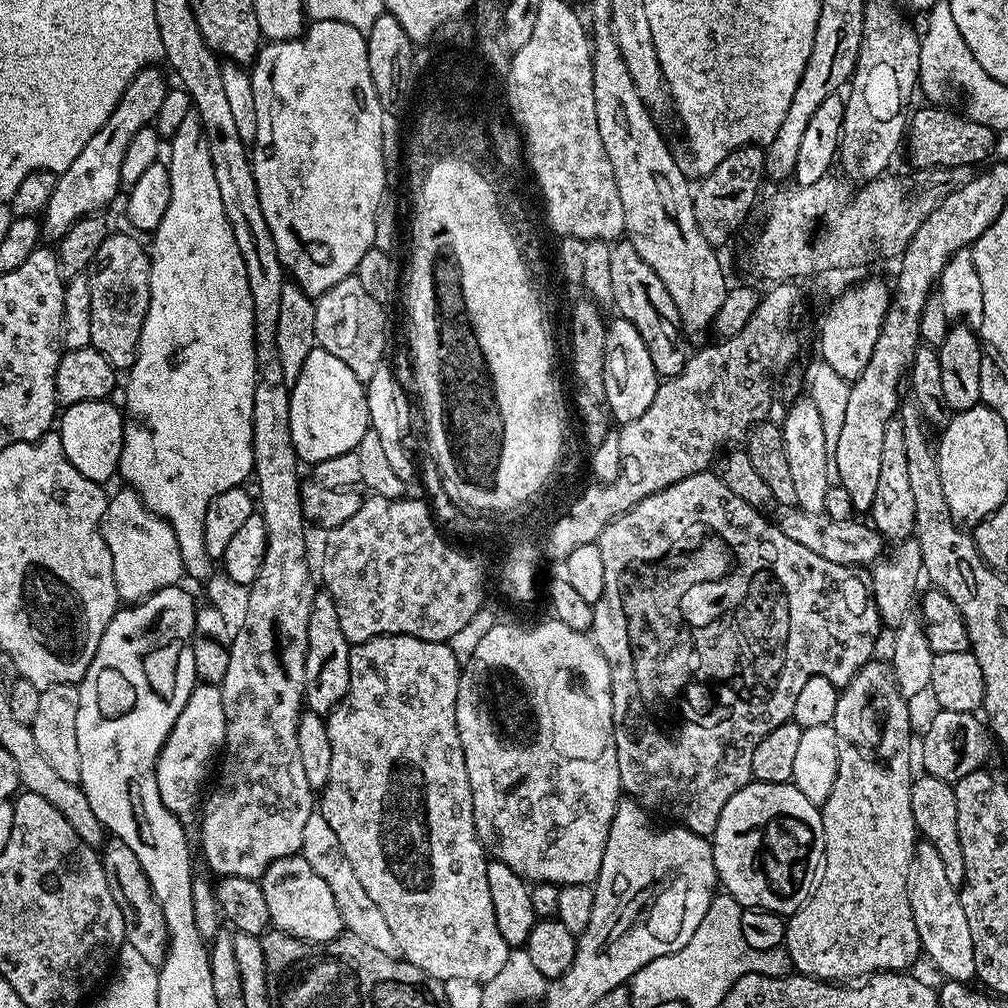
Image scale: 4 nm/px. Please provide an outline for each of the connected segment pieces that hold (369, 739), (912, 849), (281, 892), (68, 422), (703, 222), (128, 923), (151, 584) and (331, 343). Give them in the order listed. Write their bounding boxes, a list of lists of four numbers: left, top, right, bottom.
[[318,636,510,984],[782,663,922,982],[259,854,345,944],[58,400,124,485],[692,144,764,246],[99,838,168,965],[100,486,186,602],[314,275,388,381]]

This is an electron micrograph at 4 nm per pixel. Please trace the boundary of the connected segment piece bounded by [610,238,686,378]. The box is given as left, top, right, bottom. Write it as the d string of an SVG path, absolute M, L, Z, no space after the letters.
M621 239L612 244L610 254L610 286L614 286L612 304L617 308L619 319L630 322L638 334L642 334L642 342L646 342L646 350L650 354L650 362L654 366L657 377L676 376L684 365L686 351L676 339L681 339L682 329L678 310L674 306L674 298L662 286L662 278L638 258L638 250L628 239Z

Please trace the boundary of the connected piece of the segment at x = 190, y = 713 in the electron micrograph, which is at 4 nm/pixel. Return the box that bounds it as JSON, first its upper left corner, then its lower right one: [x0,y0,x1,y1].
[156,683,226,826]

